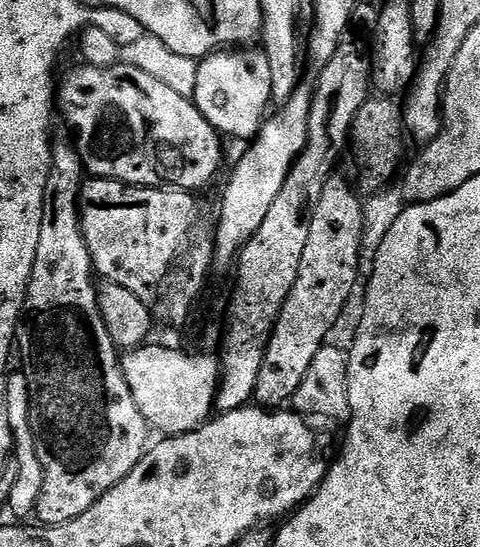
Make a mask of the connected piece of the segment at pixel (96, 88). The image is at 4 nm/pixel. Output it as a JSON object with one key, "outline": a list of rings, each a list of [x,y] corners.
{"outline":[[[79,64],[76,70],[71,70],[63,78],[63,83],[57,86],[57,114],[67,121],[67,126],[71,129],[70,137],[73,139],[76,150],[79,151],[86,173],[92,178],[111,178],[114,182],[128,182],[131,186],[158,186],[160,188],[178,188],[200,192],[219,174],[219,169],[223,166],[223,142],[219,131],[215,130],[201,116],[201,112],[195,107],[194,101],[178,92],[173,92],[168,84],[163,84],[153,75],[143,72],[141,68],[116,64],[107,67],[95,67],[86,64]]]}

